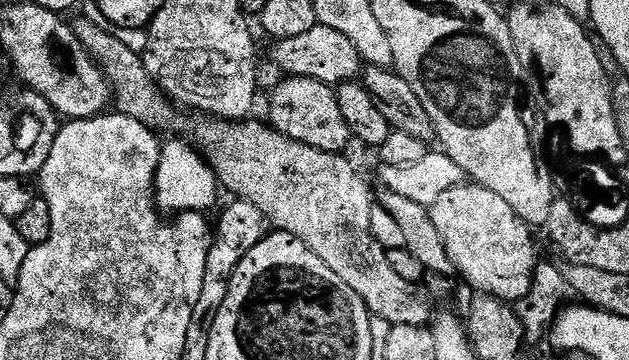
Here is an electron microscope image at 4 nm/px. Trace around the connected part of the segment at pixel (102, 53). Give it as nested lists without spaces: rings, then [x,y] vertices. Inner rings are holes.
[[[91,19],[74,20],[73,26],[77,41],[81,41],[89,57],[110,81],[113,107],[118,114],[141,121],[150,131],[168,131],[168,136],[182,137],[198,148],[215,170],[215,178],[224,192],[232,191],[235,199],[248,199],[265,213],[274,230],[297,237],[297,241],[317,253],[361,297],[374,318],[389,321],[392,327],[427,327],[432,322],[428,296],[393,270],[388,251],[373,237],[369,225],[373,191],[371,195],[366,181],[355,172],[346,154],[334,155],[301,145],[266,122],[258,123],[255,117],[246,121],[220,121],[202,113],[188,113],[173,105],[156,87],[138,50],[135,52],[129,44],[110,35],[115,33],[106,26],[98,27]]]

